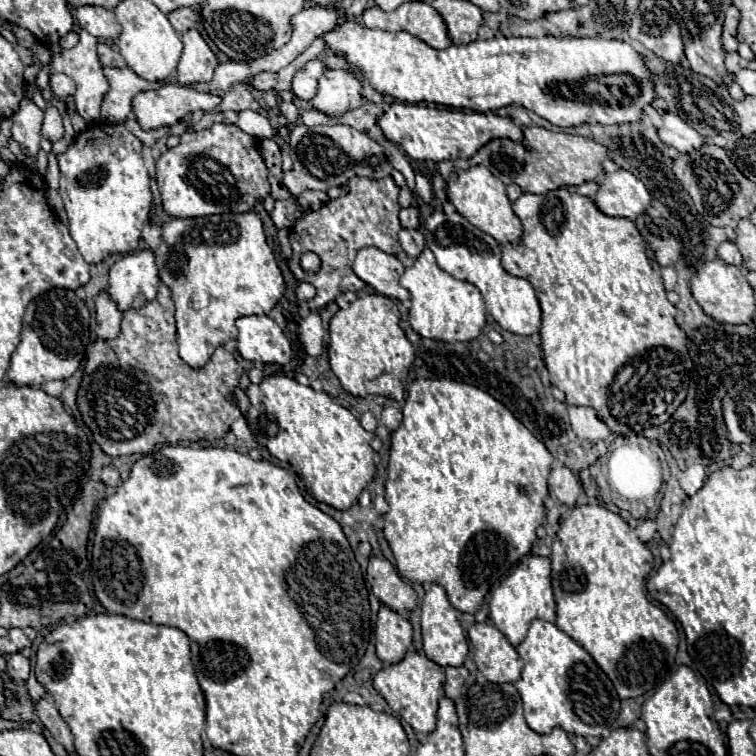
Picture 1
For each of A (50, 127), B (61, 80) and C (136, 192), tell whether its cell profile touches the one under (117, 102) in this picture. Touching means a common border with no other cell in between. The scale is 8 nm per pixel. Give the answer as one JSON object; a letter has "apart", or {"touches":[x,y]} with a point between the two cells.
{"A":"apart","B":"apart","C":{"touches":[111,122]}}

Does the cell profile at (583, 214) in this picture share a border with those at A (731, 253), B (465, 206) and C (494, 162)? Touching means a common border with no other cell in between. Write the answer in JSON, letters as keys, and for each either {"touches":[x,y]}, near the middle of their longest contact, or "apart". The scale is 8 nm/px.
{"A":"apart","B":{"touches":[521,225]},"C":{"touches":[549,190]}}

